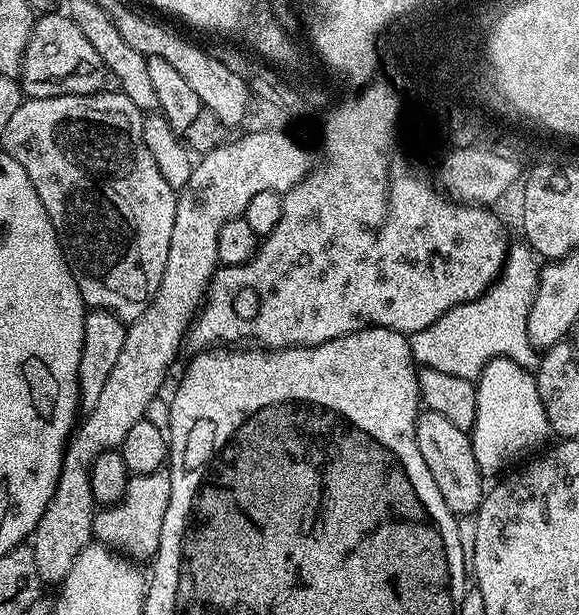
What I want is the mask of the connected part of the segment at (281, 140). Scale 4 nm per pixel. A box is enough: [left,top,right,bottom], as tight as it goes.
[29,130,313,583]

